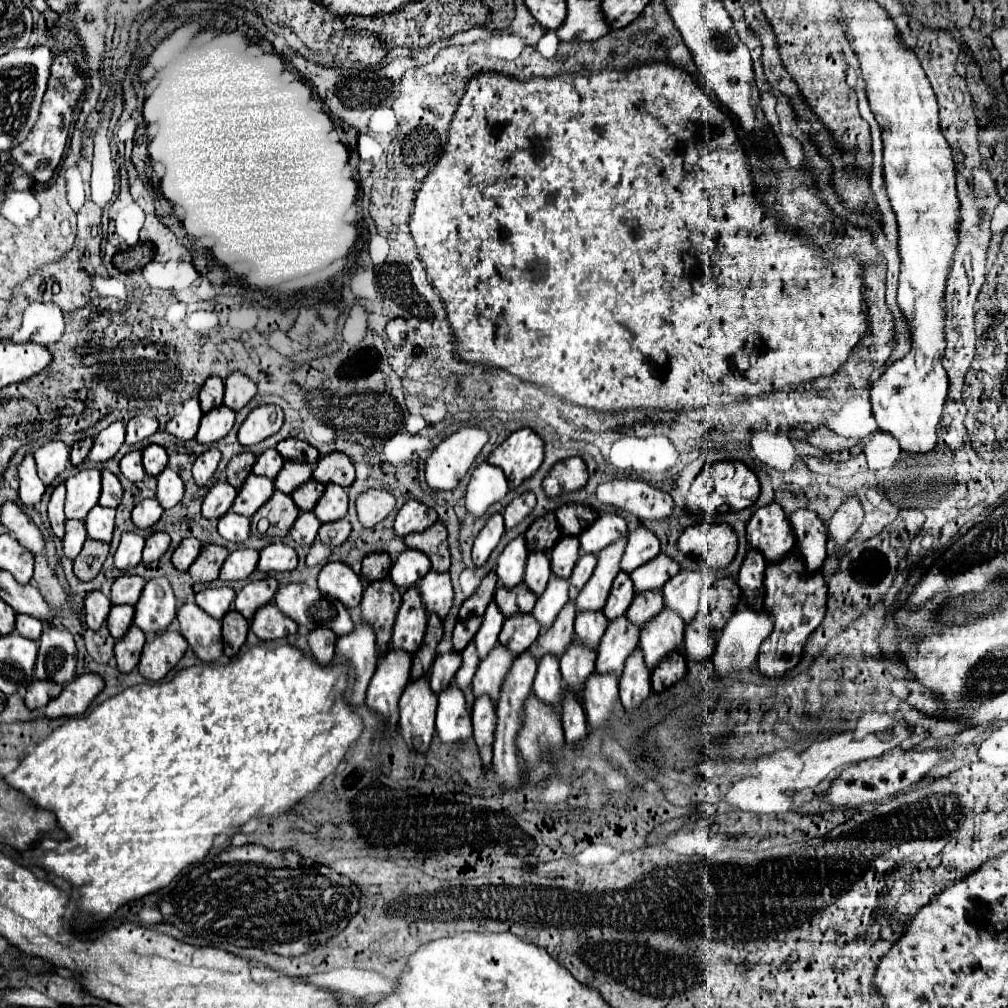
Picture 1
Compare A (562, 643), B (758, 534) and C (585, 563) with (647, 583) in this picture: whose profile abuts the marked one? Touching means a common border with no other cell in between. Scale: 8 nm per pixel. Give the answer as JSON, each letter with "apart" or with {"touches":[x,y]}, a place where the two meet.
{"A":"apart","B":"apart","C":"apart"}

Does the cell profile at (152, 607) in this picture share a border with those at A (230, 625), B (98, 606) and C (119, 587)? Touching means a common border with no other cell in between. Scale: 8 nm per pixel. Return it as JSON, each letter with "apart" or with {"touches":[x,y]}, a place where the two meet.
{"A":"apart","B":"apart","C":{"touches":[141,594]}}

